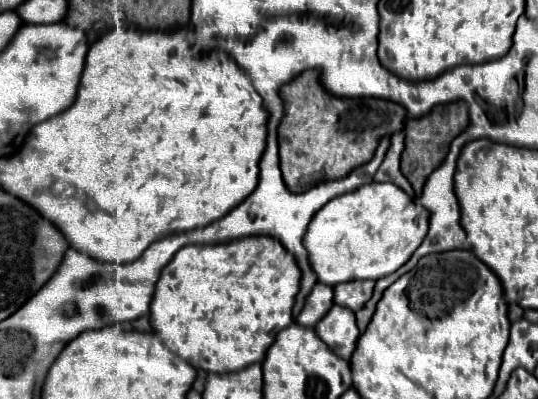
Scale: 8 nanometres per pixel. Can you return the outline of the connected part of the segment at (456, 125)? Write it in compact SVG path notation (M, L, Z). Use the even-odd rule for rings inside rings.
M463 100L435 106L423 118L417 118L417 120L413 118L407 122L407 126L405 126L405 132L407 132L405 134L405 152L403 152L403 160L401 160L401 170L407 176L407 180L413 184L415 196L419 196L423 192L423 186L425 186L425 180L429 178L429 174L445 160L453 138L459 136L467 126L469 126L469 106Z

